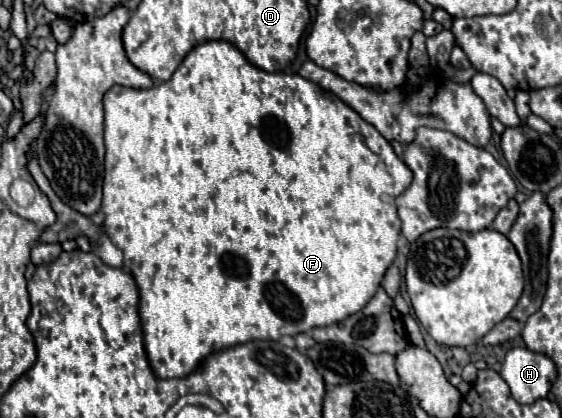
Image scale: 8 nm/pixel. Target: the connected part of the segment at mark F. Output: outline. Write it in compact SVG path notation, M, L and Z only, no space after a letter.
M205 41L197 47L191 49L191 53L183 59L183 63L177 67L177 71L173 73L173 77L165 83L159 83L151 89L127 89L121 85L111 87L105 97L103 97L104 106L104 144L107 147L107 155L105 155L104 169L105 181L103 181L103 205L101 211L105 213L105 221L103 227L109 235L109 239L123 251L125 255L125 269L135 277L137 287L139 287L139 315L141 315L141 325L143 333L145 333L145 351L147 351L147 359L155 371L157 377L161 379L181 379L187 377L205 357L209 357L215 351L223 351L227 347L235 347L241 343L247 343L249 339L281 339L283 335L297 335L297 333L305 333L309 329L315 327L325 327L325 325L335 325L337 321L343 321L345 317L357 313L357 309L363 309L365 303L373 297L373 293L379 289L381 279L385 275L385 271L391 267L395 255L397 255L397 241L401 235L401 219L397 215L397 205L395 199L409 187L413 173L411 169L395 155L391 143L373 127L369 125L365 119L361 119L349 105L345 105L339 97L323 91L317 83L309 81L299 74L286 73L283 71L269 72L253 67L247 57L231 43L227 41Z

